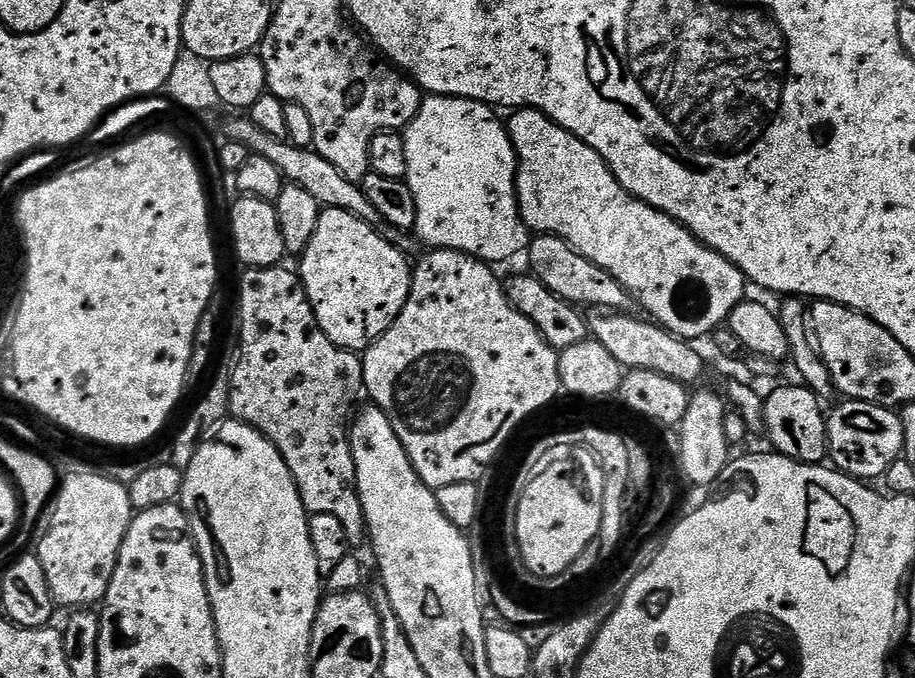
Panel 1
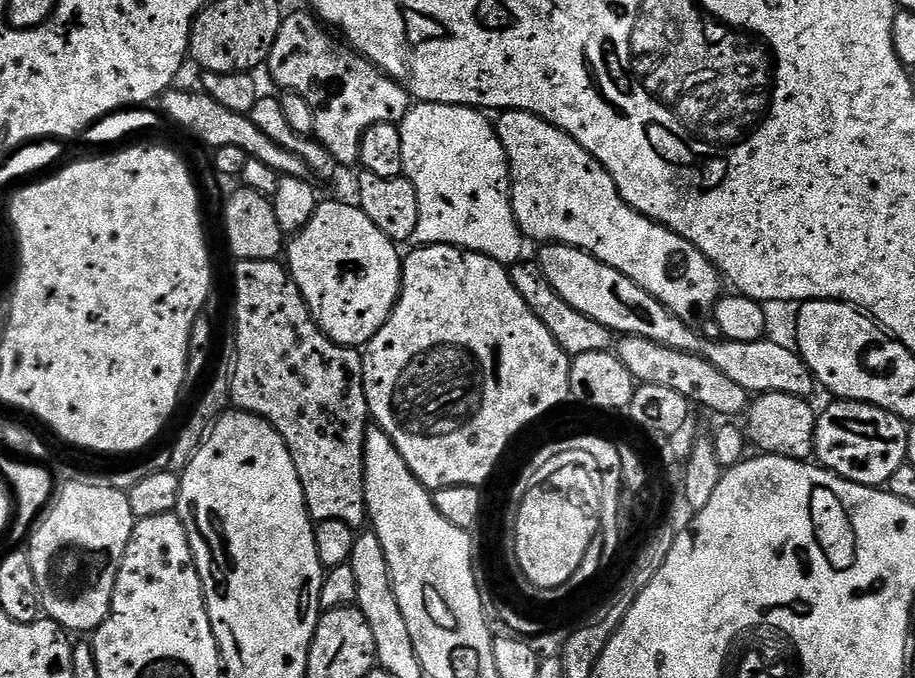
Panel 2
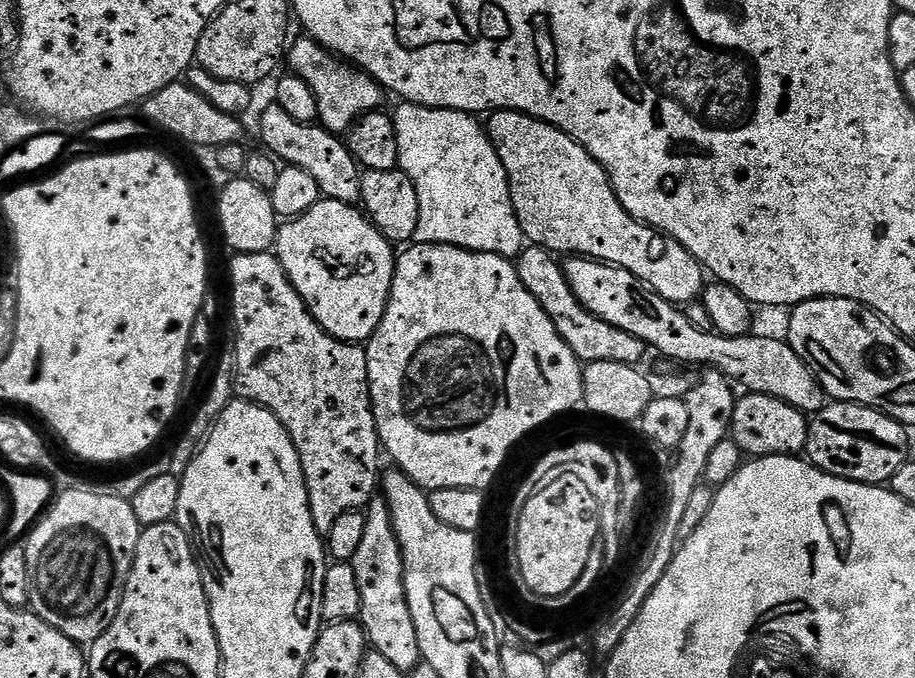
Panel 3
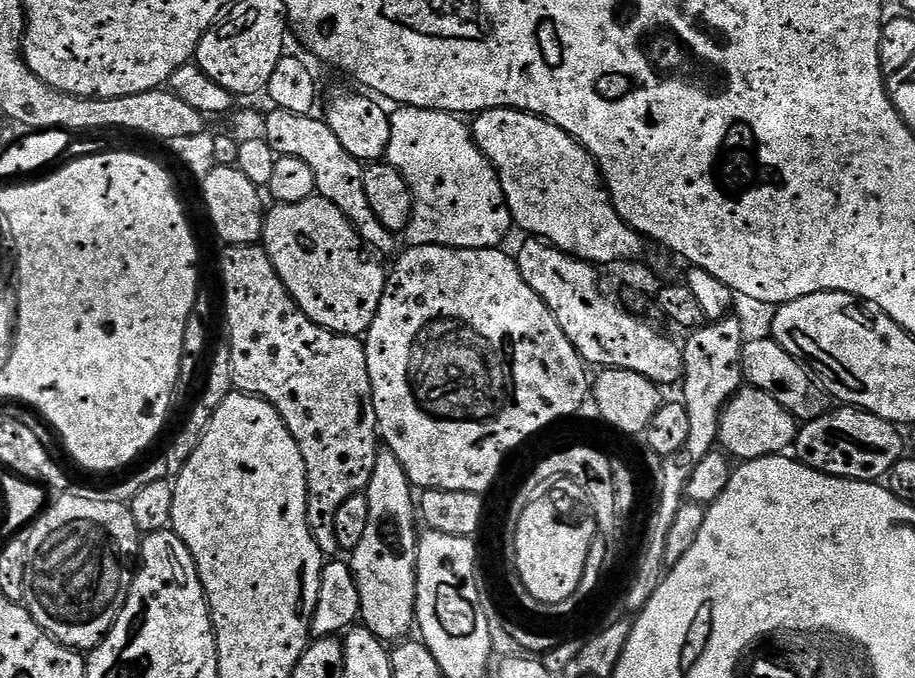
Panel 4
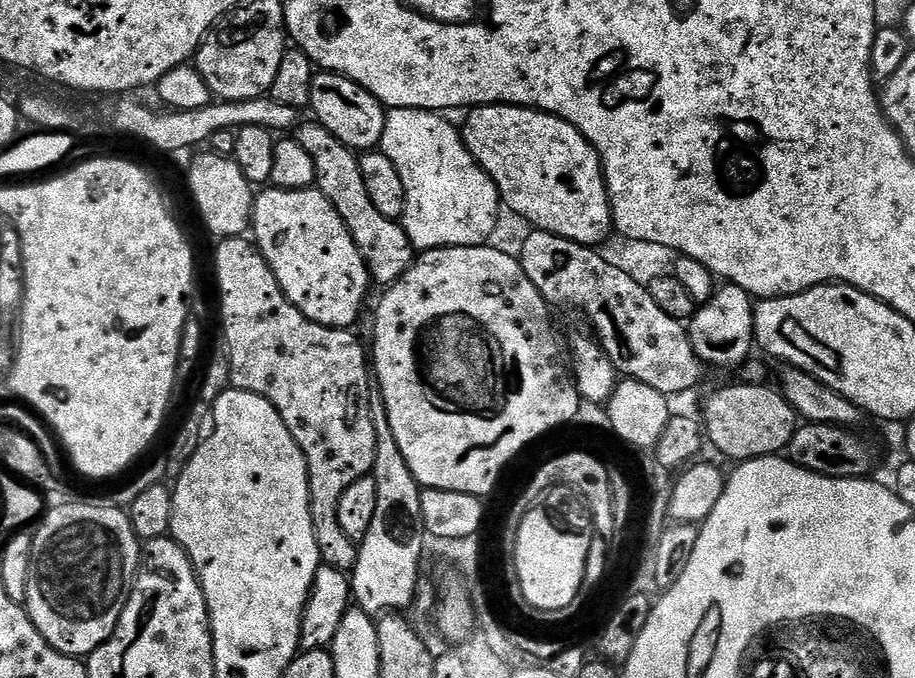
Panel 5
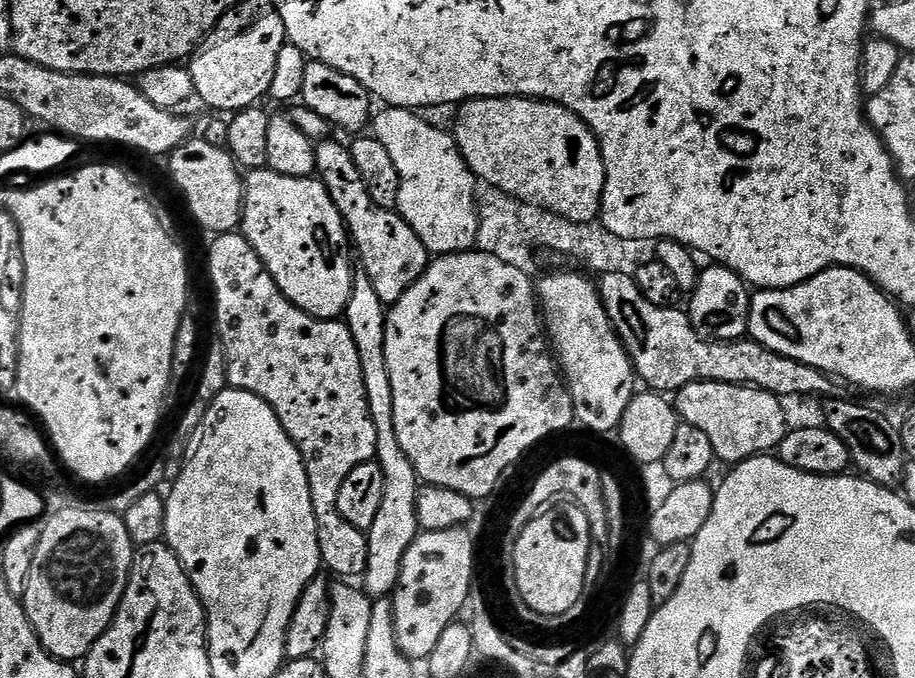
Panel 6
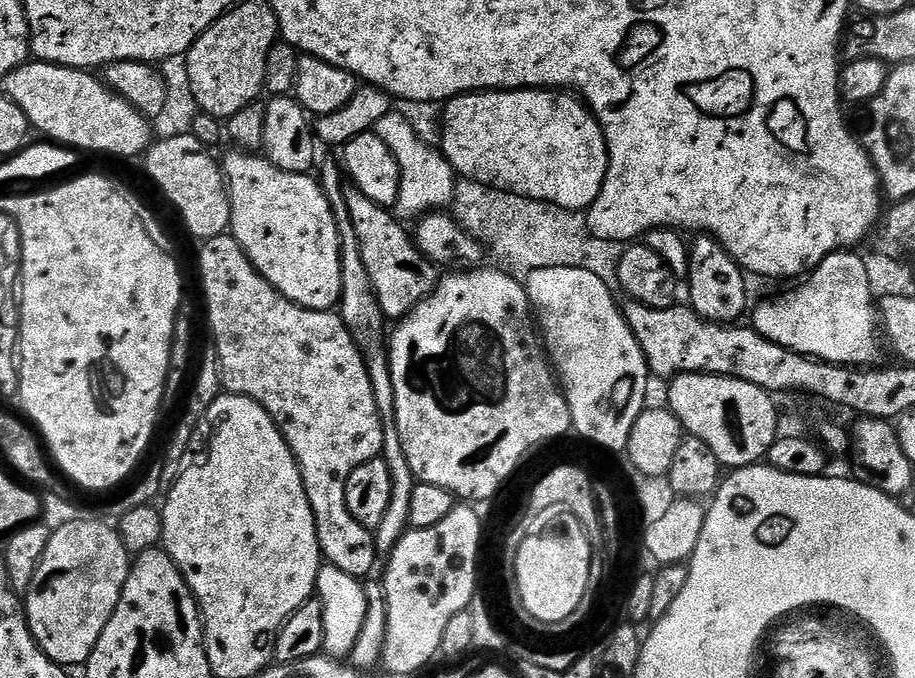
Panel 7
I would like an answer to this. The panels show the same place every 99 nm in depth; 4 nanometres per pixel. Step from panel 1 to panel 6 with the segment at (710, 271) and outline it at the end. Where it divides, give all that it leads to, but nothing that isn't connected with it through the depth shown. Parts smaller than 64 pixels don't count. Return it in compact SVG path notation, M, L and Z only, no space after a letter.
M503 96L502 98L486 98L485 100L466 100L458 107L454 135L462 158L468 163L468 168L477 181L502 190L506 194L510 194L516 197L517 200L527 204L545 208L547 212L553 212L562 218L566 218L571 224L590 224L599 217L600 203L604 193L604 159L600 153L600 141L585 126L582 118L578 118L573 112L561 106L561 104L551 104L548 100L529 100L526 96Z

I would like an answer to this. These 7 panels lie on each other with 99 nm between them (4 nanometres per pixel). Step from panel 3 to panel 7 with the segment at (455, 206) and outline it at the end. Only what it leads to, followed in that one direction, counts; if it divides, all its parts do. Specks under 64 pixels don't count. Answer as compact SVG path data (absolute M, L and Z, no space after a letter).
M397 110L388 112L386 118L382 118L382 122L378 122L374 131L378 138L382 138L382 142L386 142L386 146L390 146L390 154L394 154L394 158L398 158L400 193L394 205L395 211L401 217L416 216L415 218L420 218L425 214L447 209L452 203L453 194L456 193L458 177L443 151L418 137L411 129L410 123Z

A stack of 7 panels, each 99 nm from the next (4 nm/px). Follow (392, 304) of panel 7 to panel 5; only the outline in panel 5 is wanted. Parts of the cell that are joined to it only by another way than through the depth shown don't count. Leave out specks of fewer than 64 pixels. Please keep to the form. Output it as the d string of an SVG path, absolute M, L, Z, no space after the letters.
M315 122L301 123L295 129L294 139L314 158L314 174L316 175L315 187L338 210L346 230L352 235L354 246L364 259L368 267L368 275L381 286L393 284L406 270L412 267L414 249L410 238L406 234L403 223L385 218L380 211L370 202L370 194L366 194L366 182L362 182L360 169L360 156L353 149L348 148L326 126Z

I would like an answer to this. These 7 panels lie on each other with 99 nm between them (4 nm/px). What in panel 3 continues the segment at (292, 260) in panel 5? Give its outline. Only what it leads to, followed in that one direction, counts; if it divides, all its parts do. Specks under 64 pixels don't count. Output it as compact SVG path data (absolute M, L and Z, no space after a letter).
M327 198L320 199L310 210L306 210L301 216L293 216L287 222L279 225L274 245L274 255L280 260L281 266L286 270L288 280L298 290L298 294L304 299L304 305L308 307L308 313L318 321L325 330L334 338L349 342L367 342L376 333L376 327L382 322L384 311L388 305L388 296L392 293L392 279L396 269L397 253L393 245L389 244L387 238L372 224L372 221L364 215L359 207L351 204L343 204L337 200Z

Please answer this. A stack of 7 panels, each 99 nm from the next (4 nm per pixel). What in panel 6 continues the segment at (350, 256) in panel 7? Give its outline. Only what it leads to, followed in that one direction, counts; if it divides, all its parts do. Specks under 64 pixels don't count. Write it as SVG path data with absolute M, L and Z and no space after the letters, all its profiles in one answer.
M363 270L352 278L352 293L343 319L358 346L358 358L362 362L362 382L366 386L366 402L370 406L370 418L374 422L376 435L376 463L382 466L386 477L386 491L382 494L382 507L374 518L374 526L366 533L370 554L362 577L362 587L373 598L388 598L396 590L402 570L402 558L410 550L410 542L420 532L418 522L418 494L422 481L416 475L406 450L398 443L398 430L394 430L394 389L390 387L390 370L386 370L386 305L374 290L370 278Z

